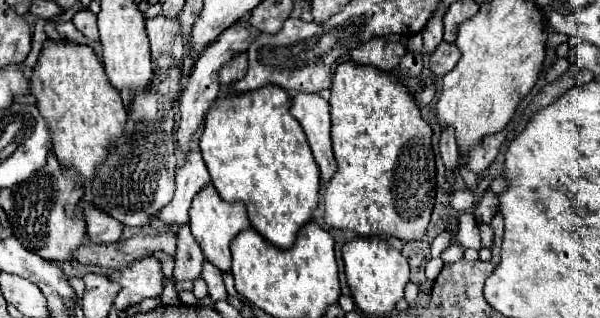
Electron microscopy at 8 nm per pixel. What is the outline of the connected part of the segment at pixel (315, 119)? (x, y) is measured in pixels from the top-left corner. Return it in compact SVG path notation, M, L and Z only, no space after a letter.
M295 94L291 114L299 120L301 128L307 134L311 152L321 172L321 188L337 172L337 162L331 148L331 120L329 120L329 104L317 94Z

